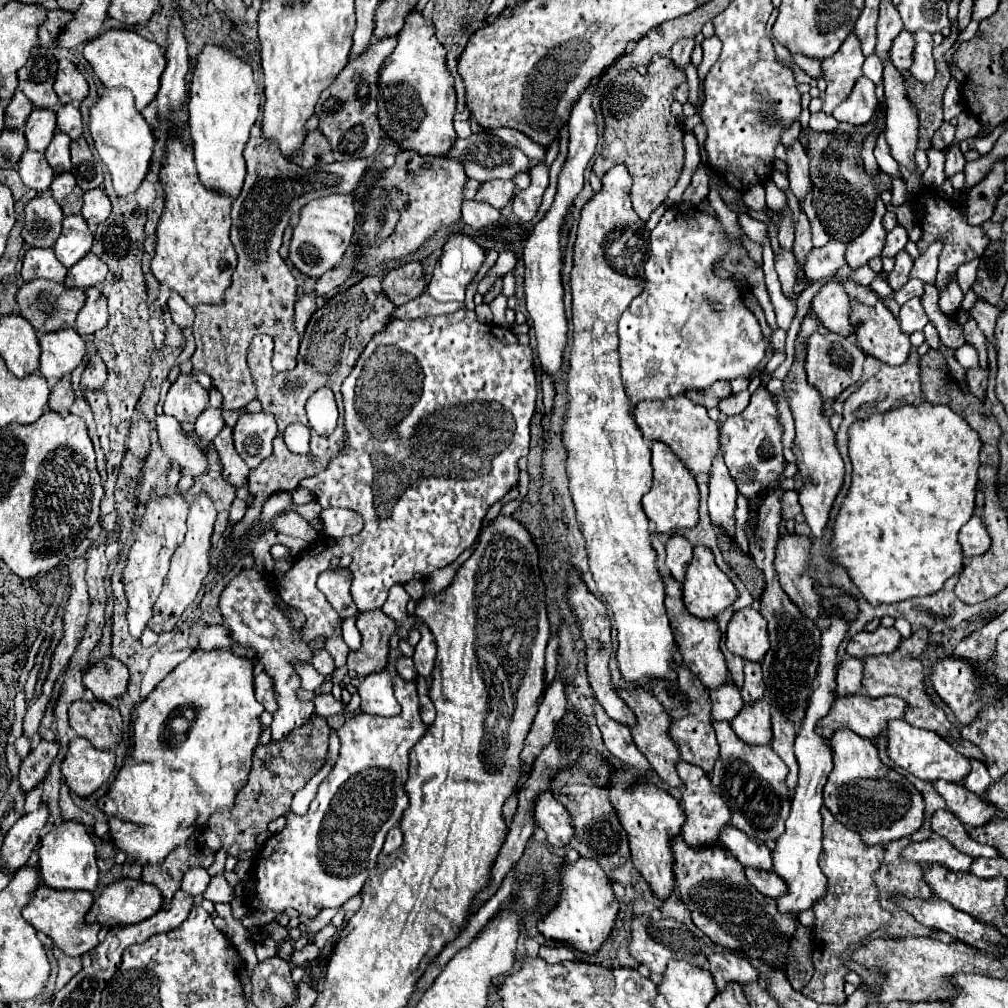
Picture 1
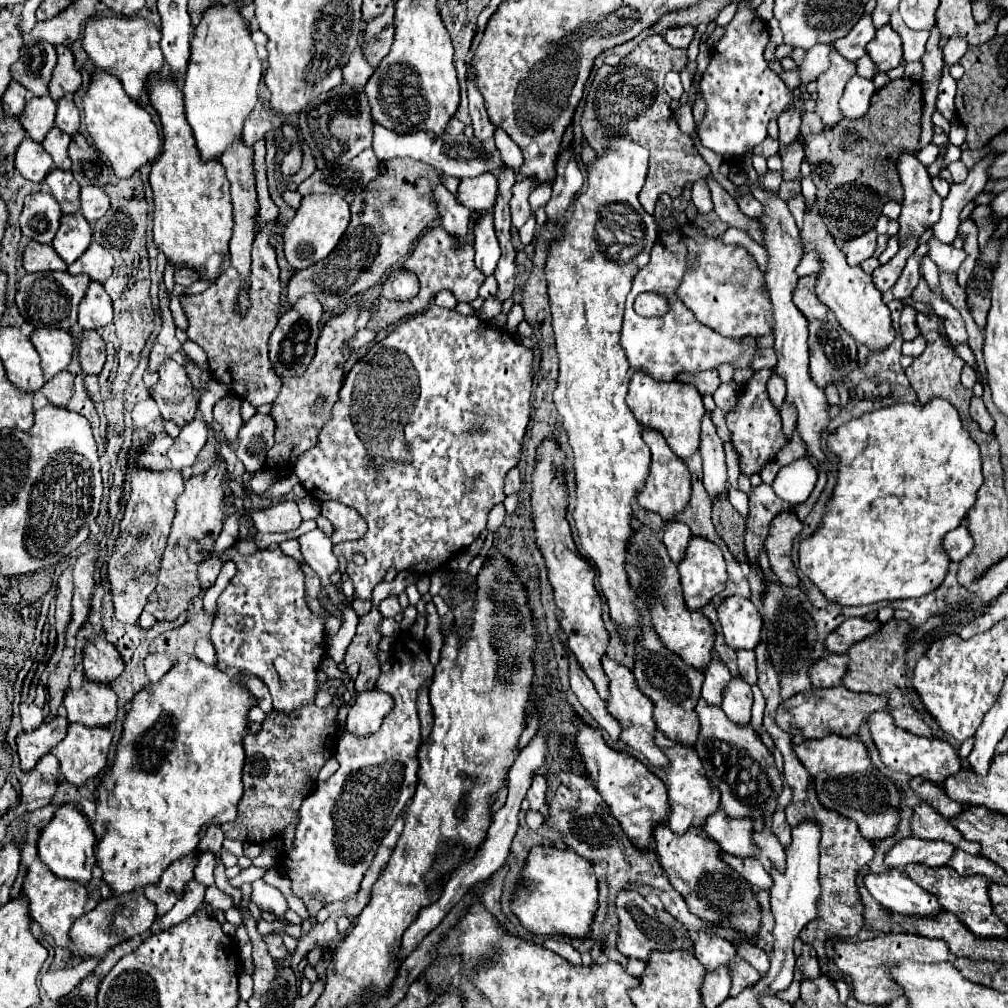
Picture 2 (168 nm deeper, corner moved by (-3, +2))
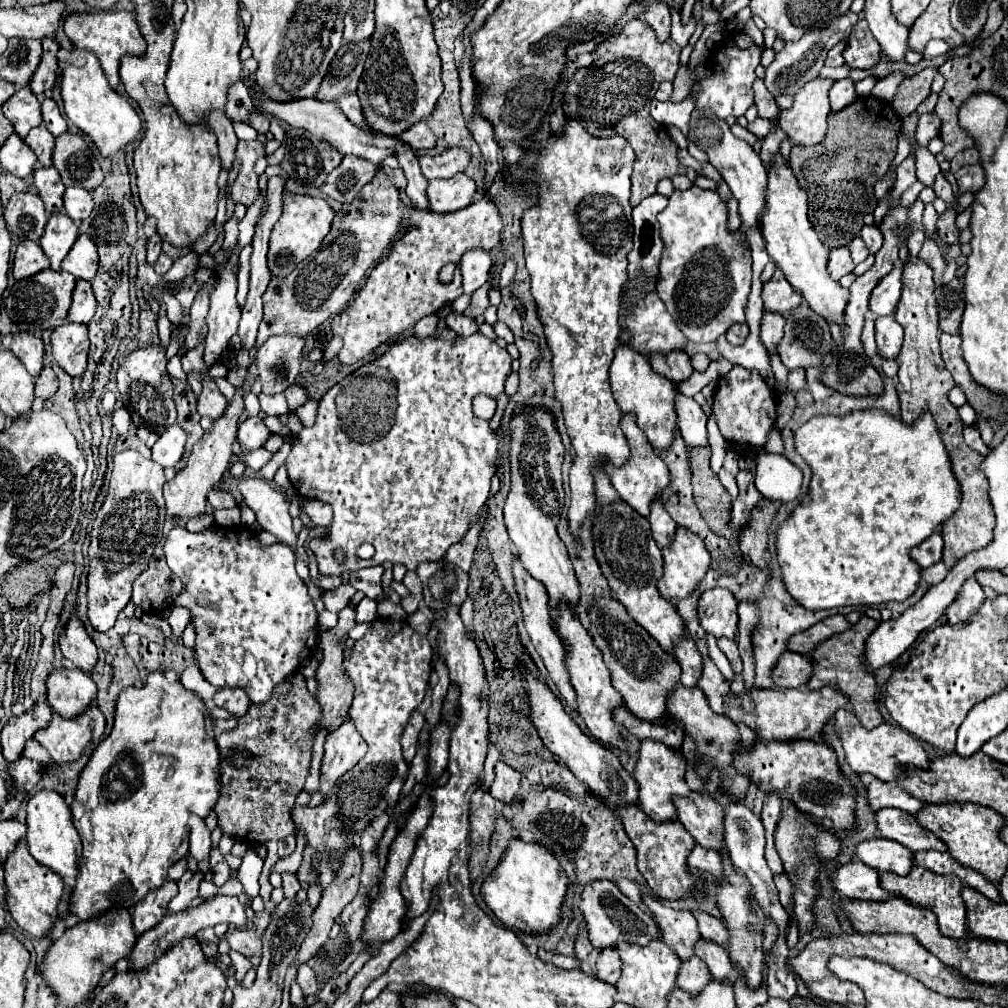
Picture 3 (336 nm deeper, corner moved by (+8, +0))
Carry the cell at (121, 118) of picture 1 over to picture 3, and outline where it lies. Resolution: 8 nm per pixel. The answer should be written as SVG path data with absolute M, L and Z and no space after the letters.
M72 47L68 59L64 61L64 67L62 67L60 93L62 93L66 117L96 143L96 147L102 155L108 157L108 155L124 149L126 143L140 137L142 121L140 121L138 113L120 93L116 93L108 85L108 79L104 77L100 61L92 51Z

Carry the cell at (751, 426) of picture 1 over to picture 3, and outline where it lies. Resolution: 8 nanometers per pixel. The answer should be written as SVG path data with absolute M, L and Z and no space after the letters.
M740 365L732 367L730 373L718 379L718 387L714 393L712 413L718 421L718 429L726 441L742 443L750 451L762 449L768 437L768 431L776 423L776 391L756 373L748 371Z

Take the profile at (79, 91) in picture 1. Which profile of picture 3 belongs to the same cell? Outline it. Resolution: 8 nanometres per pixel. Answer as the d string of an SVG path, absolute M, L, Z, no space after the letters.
M44 39L42 41L42 59L40 59L40 65L38 69L34 71L28 87L36 93L36 95L42 95L44 91L52 89L54 83L56 83L56 69L58 69L58 59L56 59L56 53L58 53L58 43L54 39Z

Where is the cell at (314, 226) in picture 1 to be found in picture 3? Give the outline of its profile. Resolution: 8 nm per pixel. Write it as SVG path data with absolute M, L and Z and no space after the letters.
M284 189L284 211L278 223L272 227L270 233L270 249L268 249L268 269L274 277L286 277L294 271L294 267L304 261L308 255L312 255L324 237L330 231L334 209L322 199L312 195L298 195Z

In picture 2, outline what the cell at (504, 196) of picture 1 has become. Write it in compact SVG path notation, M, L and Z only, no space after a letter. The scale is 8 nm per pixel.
M479 175L475 179L461 179L457 199L471 211L493 211L497 199L497 177Z

